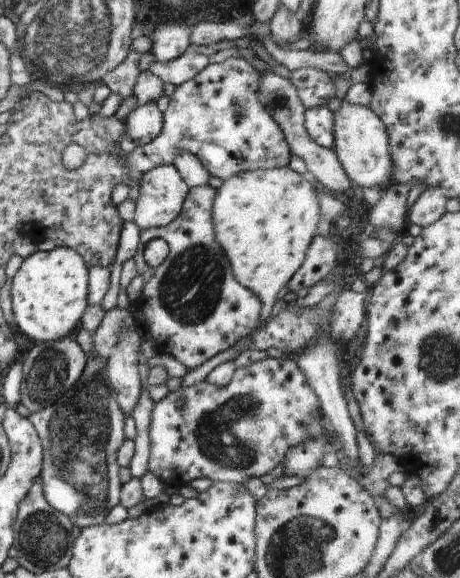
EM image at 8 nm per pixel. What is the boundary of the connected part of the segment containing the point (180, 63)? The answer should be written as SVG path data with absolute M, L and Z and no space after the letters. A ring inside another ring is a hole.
M191 48L170 62L159 62L154 58L147 71L160 78L162 83L170 83L178 87L190 78L194 78L198 72L202 72L208 64L210 60L206 54L199 54L197 49Z

